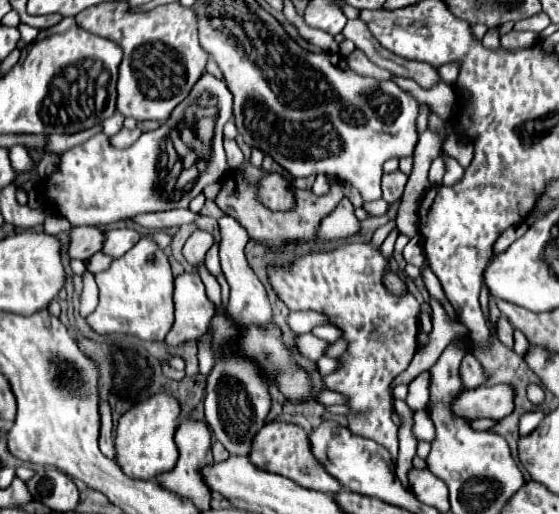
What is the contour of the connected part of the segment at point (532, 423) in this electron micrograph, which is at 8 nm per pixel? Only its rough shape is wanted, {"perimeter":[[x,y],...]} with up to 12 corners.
{"perimeter":[[527,412],[519,420],[521,436],[531,434],[543,420],[543,412]]}

